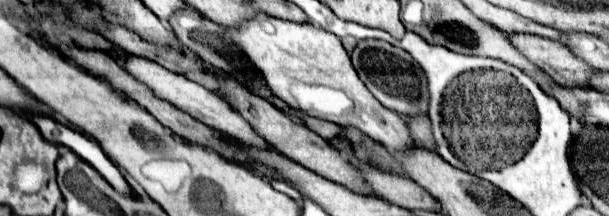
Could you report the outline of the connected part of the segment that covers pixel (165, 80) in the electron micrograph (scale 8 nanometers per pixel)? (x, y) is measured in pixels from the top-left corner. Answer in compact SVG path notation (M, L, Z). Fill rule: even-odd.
M111 54L111 56L113 56L131 76L135 76L139 82L143 82L145 86L149 86L159 98L171 102L171 104L177 106L179 110L183 110L183 112L191 114L193 118L201 120L203 124L207 124L207 126L219 130L221 134L227 134L231 140L239 140L239 142L243 142L243 144L247 144L247 146L253 146L253 148L269 148L267 140L263 140L263 138L251 128L251 124L247 124L247 120L243 120L243 116L239 116L239 112L235 112L235 110L227 104L225 98L215 96L213 92L209 92L207 88L203 88L203 86L199 86L199 84L187 80L185 76L167 72L163 66L153 64L153 62L149 62L147 58L129 54L127 58L121 60L117 54Z

